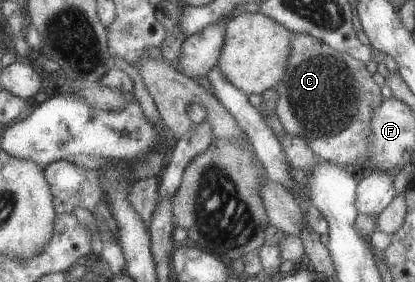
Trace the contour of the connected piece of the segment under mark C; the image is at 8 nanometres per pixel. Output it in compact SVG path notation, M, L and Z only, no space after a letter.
M302 33L291 34L291 48L282 78L273 86L277 92L275 113L282 125L283 132L299 136L326 162L342 166L351 171L362 170L365 160L365 138L372 110L383 101L379 87L372 81L364 63L330 48L313 36Z

